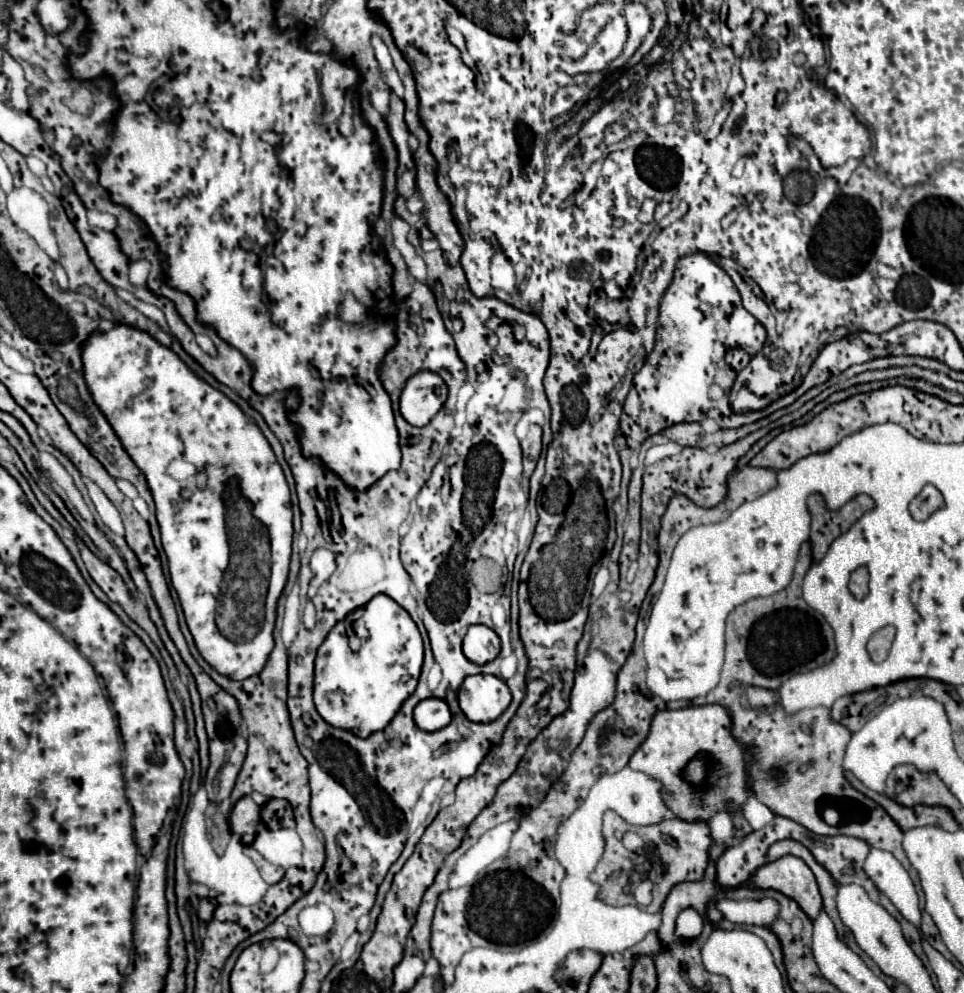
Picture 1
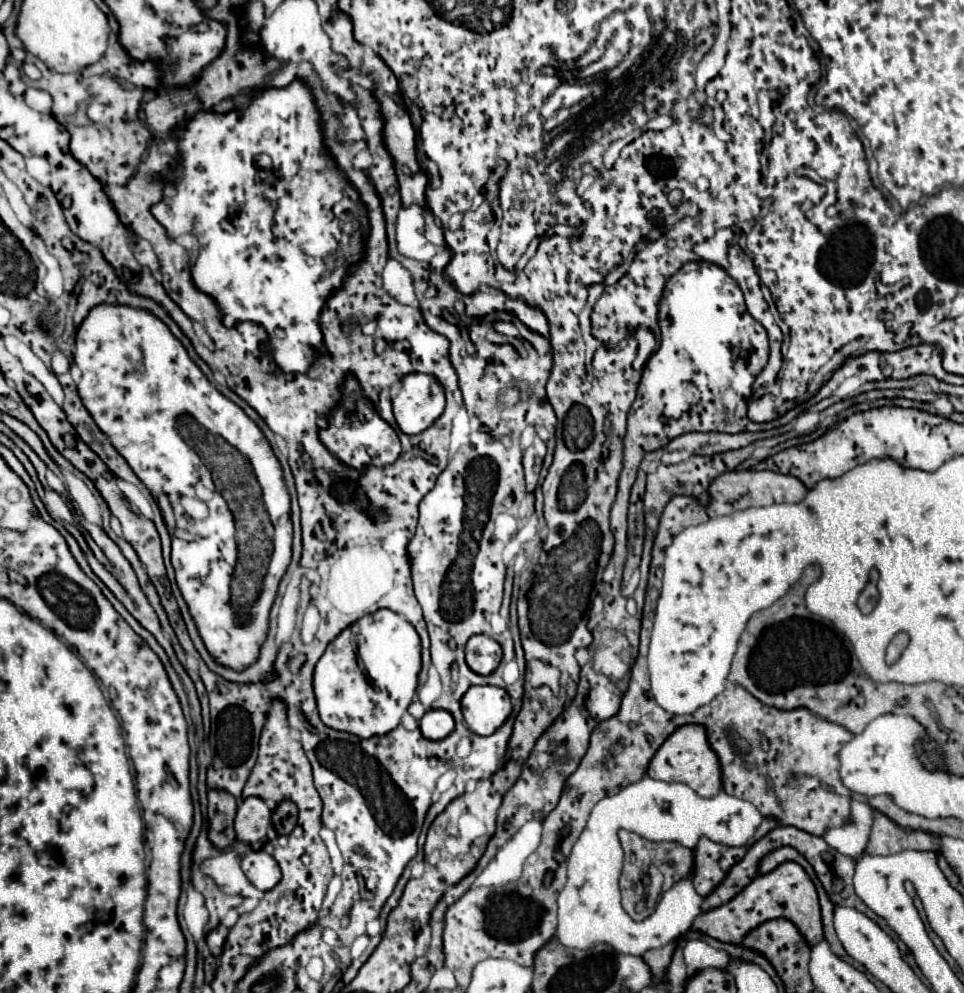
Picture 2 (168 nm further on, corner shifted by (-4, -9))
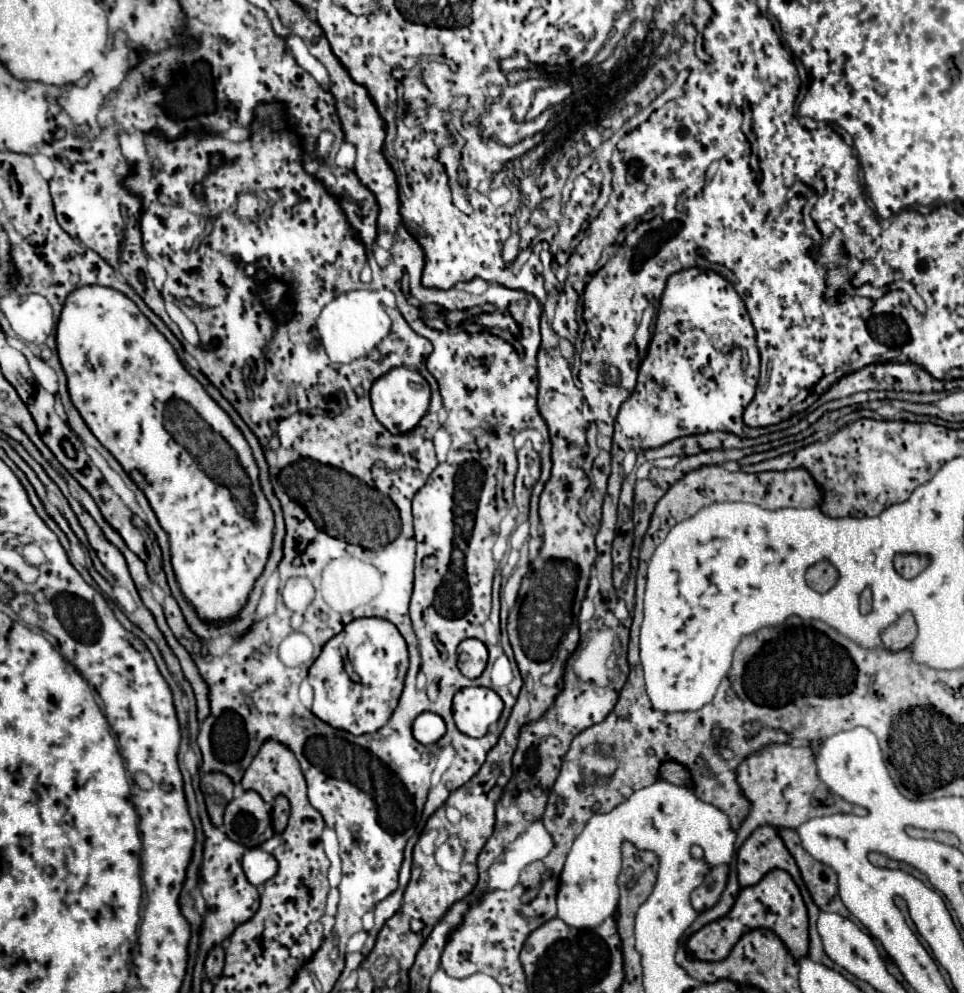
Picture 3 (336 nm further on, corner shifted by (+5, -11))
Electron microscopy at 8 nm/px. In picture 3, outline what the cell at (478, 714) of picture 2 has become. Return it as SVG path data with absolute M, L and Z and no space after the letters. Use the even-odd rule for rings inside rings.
M461 688L453 698L453 718L457 728L471 736L485 736L487 728L499 720L503 700L491 688Z

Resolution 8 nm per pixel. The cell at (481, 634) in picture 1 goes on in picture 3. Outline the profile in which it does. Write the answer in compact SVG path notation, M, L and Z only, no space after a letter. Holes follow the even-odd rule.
M475 638L463 640L457 648L457 654L459 654L459 670L463 672L463 676L467 678L481 676L489 658L487 648L481 640L475 640Z

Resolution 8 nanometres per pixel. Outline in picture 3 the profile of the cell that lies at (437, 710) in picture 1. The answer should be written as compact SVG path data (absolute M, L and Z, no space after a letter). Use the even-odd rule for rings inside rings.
M423 712L413 722L413 736L421 744L435 744L445 734L445 722L433 712Z

